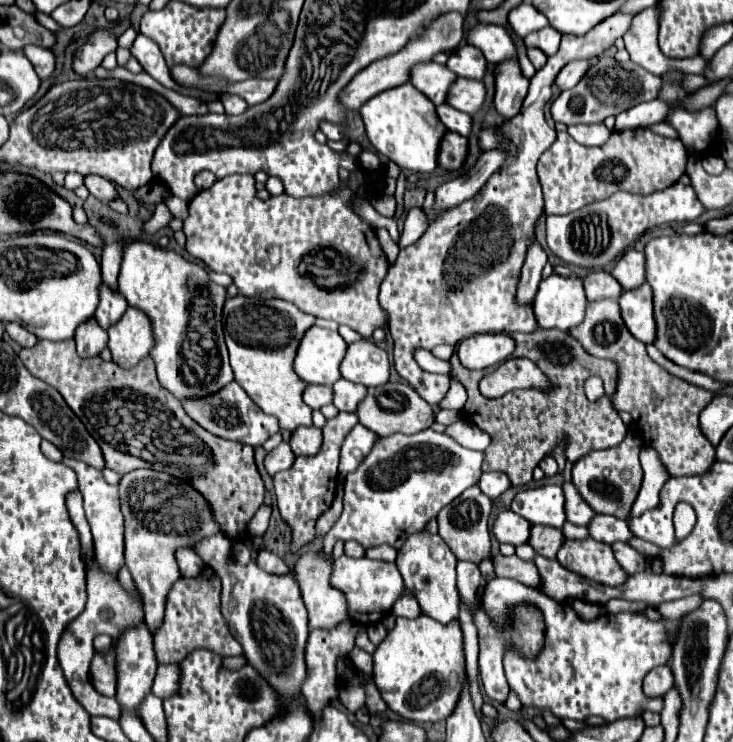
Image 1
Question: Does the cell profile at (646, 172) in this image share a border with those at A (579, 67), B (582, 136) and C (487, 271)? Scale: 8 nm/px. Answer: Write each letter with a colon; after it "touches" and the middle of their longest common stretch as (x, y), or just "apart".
A: apart
B: touches (586, 145)
C: touches (537, 172)

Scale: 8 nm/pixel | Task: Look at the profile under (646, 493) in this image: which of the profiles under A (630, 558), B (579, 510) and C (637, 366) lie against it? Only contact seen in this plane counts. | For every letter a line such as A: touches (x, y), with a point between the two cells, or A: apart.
A: apart
B: apart
C: touches (660, 458)

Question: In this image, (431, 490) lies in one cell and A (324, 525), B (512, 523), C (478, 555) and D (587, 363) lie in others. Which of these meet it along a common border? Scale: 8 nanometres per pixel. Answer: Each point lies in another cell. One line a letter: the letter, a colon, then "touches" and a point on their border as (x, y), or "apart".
A: touches (333, 525)
B: apart
C: touches (455, 498)
D: touches (483, 462)

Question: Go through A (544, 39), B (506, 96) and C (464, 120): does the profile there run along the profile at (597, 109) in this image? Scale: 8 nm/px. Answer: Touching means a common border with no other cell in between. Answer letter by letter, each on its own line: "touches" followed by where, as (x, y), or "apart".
A: apart
B: apart
C: apart

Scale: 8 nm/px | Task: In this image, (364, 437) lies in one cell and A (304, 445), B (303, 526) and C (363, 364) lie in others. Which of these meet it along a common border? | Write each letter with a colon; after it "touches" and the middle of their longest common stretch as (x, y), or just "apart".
A: apart
B: touches (342, 447)
C: apart

